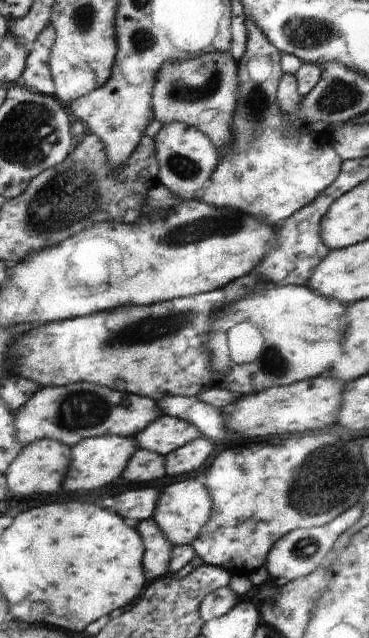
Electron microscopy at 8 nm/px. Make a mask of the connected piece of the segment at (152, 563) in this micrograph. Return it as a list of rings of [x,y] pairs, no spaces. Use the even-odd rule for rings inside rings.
[[[147,519],[137,524],[137,532],[145,536],[144,544],[149,544],[149,552],[144,552],[145,570],[149,572],[149,582],[161,579],[163,574],[167,574],[167,568],[171,563],[171,550],[174,546],[165,538],[164,532],[161,532],[160,525],[156,520]]]

